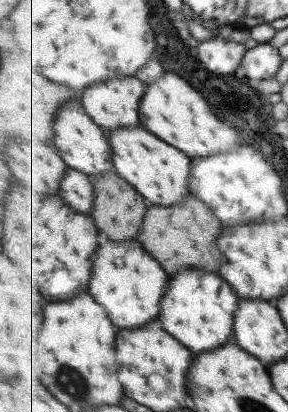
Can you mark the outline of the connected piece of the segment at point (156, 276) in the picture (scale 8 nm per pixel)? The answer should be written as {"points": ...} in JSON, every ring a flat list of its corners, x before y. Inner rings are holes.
{"points":[[102,238,97,258,93,262,93,278,89,282,94,299,107,308,109,316,119,328,143,328,161,315,161,304,169,290,171,275,163,265,145,250,140,240,108,240]]}

